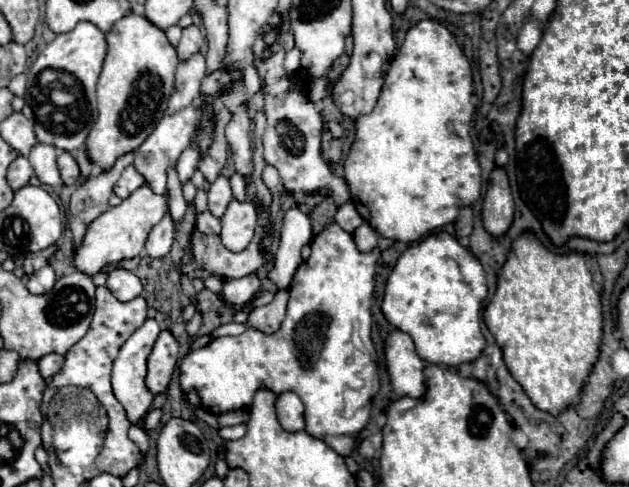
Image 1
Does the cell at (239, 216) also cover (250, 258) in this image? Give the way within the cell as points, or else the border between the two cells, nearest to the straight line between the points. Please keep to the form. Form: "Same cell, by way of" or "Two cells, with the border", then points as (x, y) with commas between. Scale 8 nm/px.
Two cells, with the border (219, 235), (222, 244), (228, 250), (241, 252), (250, 245), (250, 242), (254, 239), (257, 225), (261, 222)

